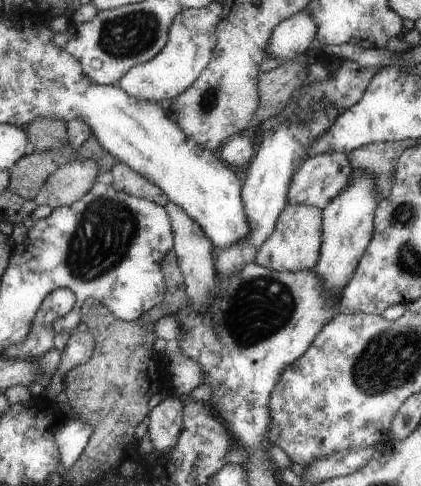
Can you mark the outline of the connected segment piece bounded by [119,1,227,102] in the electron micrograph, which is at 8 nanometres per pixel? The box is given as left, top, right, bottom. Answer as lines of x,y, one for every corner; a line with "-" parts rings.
212,2
200,9
183,9
170,29
170,39
153,60
133,67
119,81
119,86
132,97
146,101
173,100
183,94
212,62
218,43
217,27
225,14
226,4

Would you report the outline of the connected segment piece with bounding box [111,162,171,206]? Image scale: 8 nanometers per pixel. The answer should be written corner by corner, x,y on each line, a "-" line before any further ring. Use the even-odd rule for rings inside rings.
117,163
112,168
111,173
113,176
111,185
118,191
140,199
147,199
163,206
171,202
164,189
147,180
141,173
134,171
128,164

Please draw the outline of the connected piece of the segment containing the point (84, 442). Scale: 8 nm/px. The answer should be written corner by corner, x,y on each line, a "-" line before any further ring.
72,417
60,423
56,429
55,440
61,453
60,462
63,468
69,468
79,460
81,453
89,444
93,431
93,425

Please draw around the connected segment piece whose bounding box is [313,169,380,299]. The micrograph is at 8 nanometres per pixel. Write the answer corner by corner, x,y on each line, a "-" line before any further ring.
354,170
349,186
322,210
322,247
315,269
330,295
342,298
344,288
354,277
360,260
376,234
376,210
380,206
378,180
373,173

